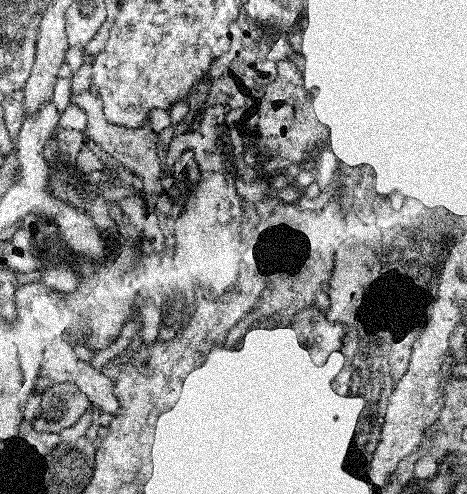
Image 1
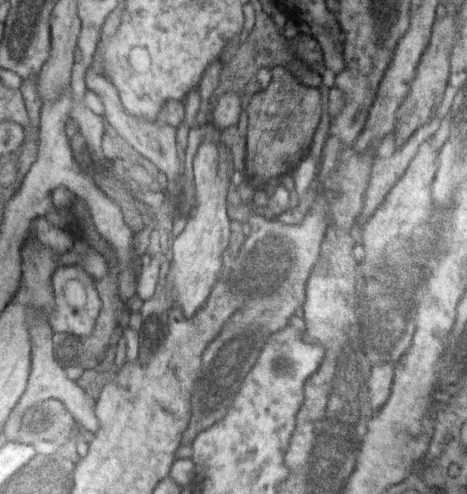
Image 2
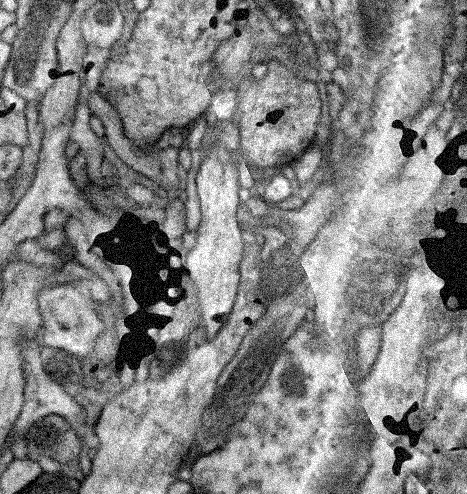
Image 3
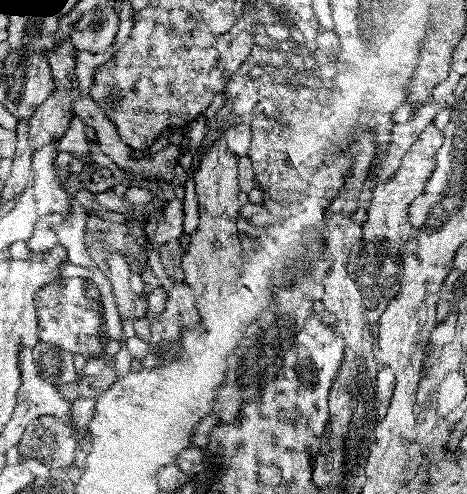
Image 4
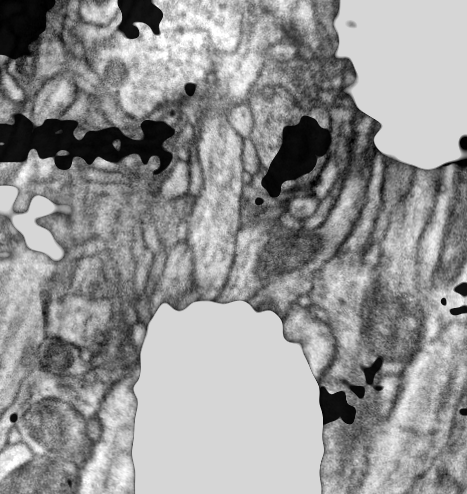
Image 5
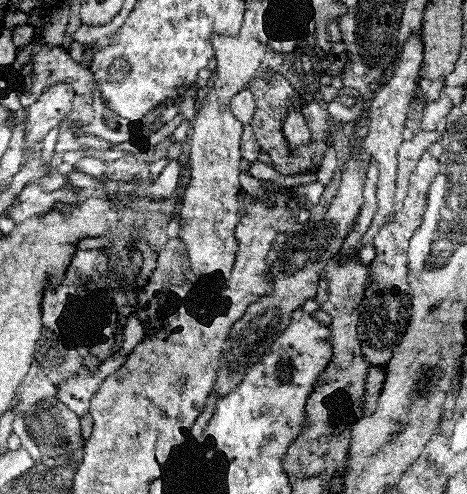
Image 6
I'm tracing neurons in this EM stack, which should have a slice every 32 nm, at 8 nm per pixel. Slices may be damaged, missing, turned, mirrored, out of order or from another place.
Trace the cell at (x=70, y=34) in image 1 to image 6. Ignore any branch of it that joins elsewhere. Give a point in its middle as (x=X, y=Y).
(x=102, y=1)

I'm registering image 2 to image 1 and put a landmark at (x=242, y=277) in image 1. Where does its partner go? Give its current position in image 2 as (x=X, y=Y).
(x=212, y=302)

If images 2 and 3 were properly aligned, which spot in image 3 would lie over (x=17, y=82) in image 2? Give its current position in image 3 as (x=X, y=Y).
(x=21, y=103)

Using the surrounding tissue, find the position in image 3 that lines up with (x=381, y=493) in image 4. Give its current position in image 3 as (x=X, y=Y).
(x=387, y=481)

